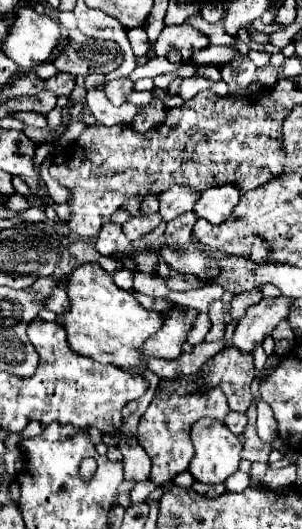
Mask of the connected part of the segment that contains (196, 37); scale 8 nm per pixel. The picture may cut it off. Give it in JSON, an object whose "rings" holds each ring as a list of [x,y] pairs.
{"rings":[[[183,24],[183,26],[167,26],[159,40],[149,46],[149,50],[155,56],[167,56],[171,52],[179,52],[183,60],[187,60],[195,50],[201,50],[209,46],[209,40],[205,34],[201,34],[197,28]]]}

